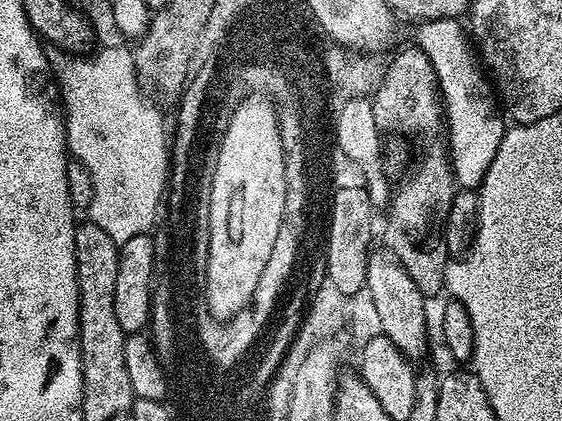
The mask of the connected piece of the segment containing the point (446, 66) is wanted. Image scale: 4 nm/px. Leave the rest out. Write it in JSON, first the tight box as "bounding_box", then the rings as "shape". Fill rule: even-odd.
{"bounding_box":[417,19,505,189],"shape":[[[429,19],[420,22],[417,46],[423,50],[425,57],[429,57],[429,61],[433,61],[433,73],[439,79],[442,98],[455,99],[455,103],[446,104],[445,107],[445,115],[449,120],[445,139],[449,144],[455,182],[460,188],[475,189],[482,184],[489,165],[493,165],[493,157],[497,157],[497,149],[505,130],[505,115],[497,102],[492,80],[469,38],[468,28],[461,24],[459,19]]]}

